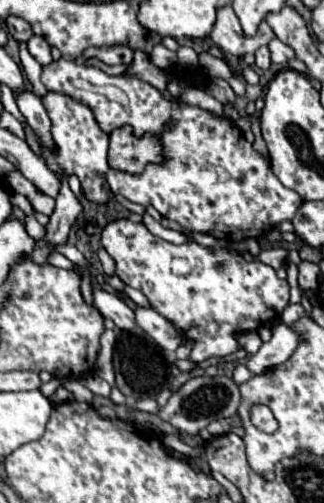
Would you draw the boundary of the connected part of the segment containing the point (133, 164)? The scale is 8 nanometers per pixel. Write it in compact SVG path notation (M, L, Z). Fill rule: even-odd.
M129 125L113 131L109 139L109 165L115 169L139 173L149 161L159 161L161 147L157 141L153 137L133 137Z

